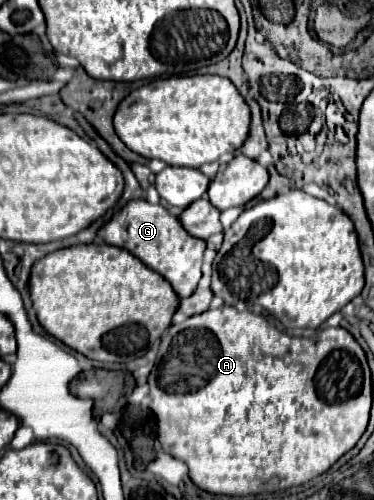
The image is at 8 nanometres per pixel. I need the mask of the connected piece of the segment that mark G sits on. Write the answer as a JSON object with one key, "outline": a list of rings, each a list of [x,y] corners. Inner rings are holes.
{"outline":[[[131,200],[117,214],[113,214],[109,222],[105,222],[97,230],[97,236],[105,244],[129,250],[145,266],[161,274],[173,286],[179,298],[191,296],[191,292],[197,288],[201,280],[201,262],[203,262],[205,242],[187,234],[181,228],[179,218],[169,214],[169,210],[163,204],[149,204],[147,200]]]}

